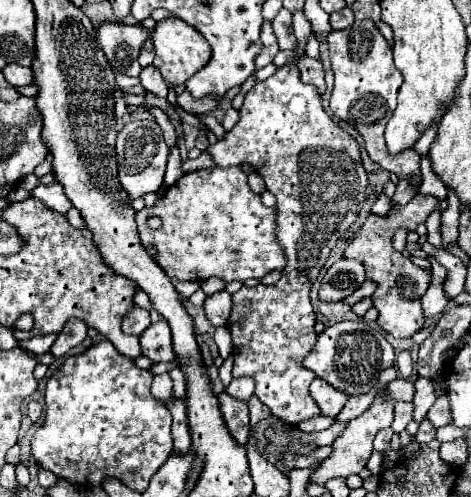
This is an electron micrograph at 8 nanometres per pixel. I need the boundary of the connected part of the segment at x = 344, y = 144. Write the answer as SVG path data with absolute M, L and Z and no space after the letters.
M287 63L279 67L273 77L257 83L247 93L245 103L239 109L239 123L229 133L225 133L225 137L219 139L215 145L209 145L207 153L221 169L249 163L257 171L259 165L259 175L265 179L267 191L277 197L277 235L287 257L287 267L275 285L265 287L259 283L251 289L241 287L233 295L231 317L227 321L235 351L233 377L251 375L257 383L255 395L271 409L275 417L291 425L319 417L319 405L309 395L309 385L315 379L315 373L303 367L303 359L309 355L317 339L313 331L315 313L309 301L309 289L315 277L319 275L319 269L325 265L329 251L335 247L337 239L343 237L347 229L355 223L365 201L367 173L361 165L359 145L323 111L317 87L305 85L299 79L299 73Z

